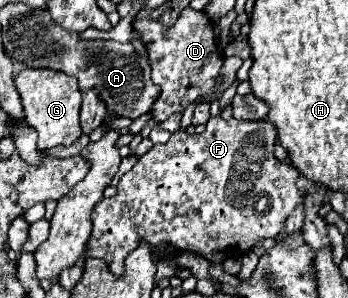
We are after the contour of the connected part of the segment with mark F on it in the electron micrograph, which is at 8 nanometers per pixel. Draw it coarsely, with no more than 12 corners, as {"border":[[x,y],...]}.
{"border":[[269,121],[173,133],[93,209],[115,277],[141,243],[211,263],[303,199]]}

